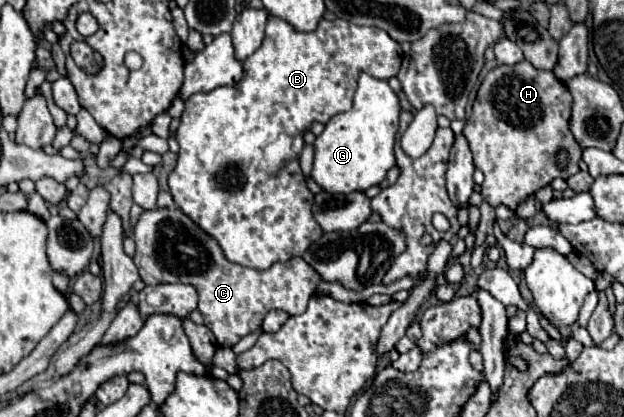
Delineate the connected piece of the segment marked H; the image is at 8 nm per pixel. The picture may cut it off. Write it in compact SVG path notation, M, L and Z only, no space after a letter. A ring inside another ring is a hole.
M520 61L516 65L500 65L492 69L486 79L482 81L472 115L466 121L464 127L464 137L468 139L468 145L474 155L474 165L484 173L484 183L482 183L482 197L492 205L508 205L510 209L516 209L526 195L536 193L540 187L548 185L552 179L562 177L568 179L570 175L578 173L578 161L582 157L582 147L574 139L570 131L570 115L572 115L572 95L566 91L566 85L556 79L554 73L550 71L538 71L534 69L528 61ZM566 151L566 167L558 167L558 153Z

